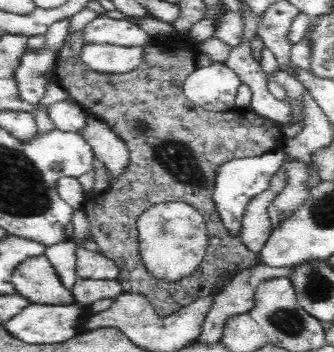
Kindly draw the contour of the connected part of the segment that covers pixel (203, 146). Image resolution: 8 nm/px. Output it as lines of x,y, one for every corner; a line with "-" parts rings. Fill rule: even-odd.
74,32
67,36
58,54
54,76
75,102
88,112
88,115
110,126
112,132
127,144
130,160
122,174
106,190
86,198
82,209
90,221
90,234
98,243
100,253
118,265
120,274
117,279
122,285
123,292
143,294
151,302
156,314
164,318
204,296
209,296
214,292
214,288
228,285
229,282
224,281
224,272
238,273
260,262
258,254
249,250
241,239
234,237
228,231
216,210
212,193
217,168
223,162
235,158
246,158
280,149
286,138
280,124
258,117
251,110
235,109
216,113
194,106
193,102
182,93
184,80
194,72
196,66
196,52
189,43
174,43
173,38
169,37
166,40
166,52
154,45
146,46
143,61
132,72
126,74
92,70
81,58
84,44
83,32
-
172,201
188,203
202,214
206,221
209,242
207,254
197,269
179,280
170,282
154,277
146,269
138,247
137,220
151,206

